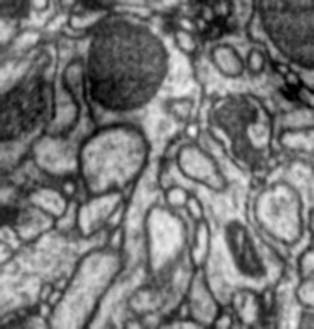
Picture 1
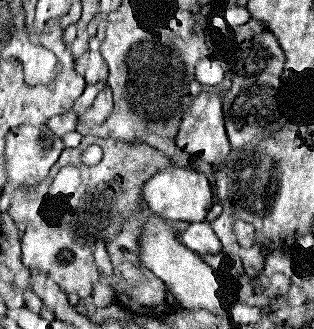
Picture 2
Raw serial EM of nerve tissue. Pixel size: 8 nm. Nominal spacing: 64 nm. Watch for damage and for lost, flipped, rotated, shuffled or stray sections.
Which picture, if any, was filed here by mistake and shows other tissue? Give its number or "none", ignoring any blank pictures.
none

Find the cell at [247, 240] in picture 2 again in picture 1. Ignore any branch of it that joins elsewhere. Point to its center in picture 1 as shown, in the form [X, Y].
[31, 223]

